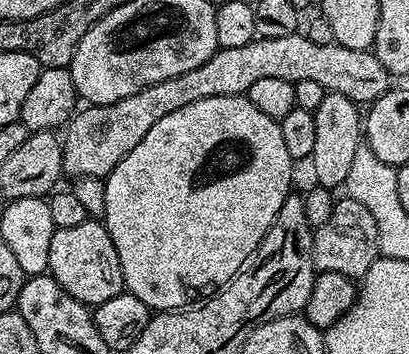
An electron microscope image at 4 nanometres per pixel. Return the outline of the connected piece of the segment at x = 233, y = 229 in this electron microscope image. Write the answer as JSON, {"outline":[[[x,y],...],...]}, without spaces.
{"outline":[[[246,95],[205,97],[205,101],[193,101],[193,105],[185,105],[177,109],[177,113],[169,113],[169,117],[161,117],[161,121],[141,137],[141,145],[130,151],[105,179],[105,213],[101,219],[109,237],[113,237],[113,245],[117,245],[124,288],[133,297],[141,297],[147,307],[160,312],[186,308],[189,303],[187,295],[203,297],[226,287],[261,245],[265,233],[269,233],[275,218],[281,213],[281,205],[285,205],[288,195],[292,194],[291,167],[293,161],[285,149],[285,140],[281,138],[279,120],[265,117],[265,113],[261,113],[261,109],[257,109]]]}

